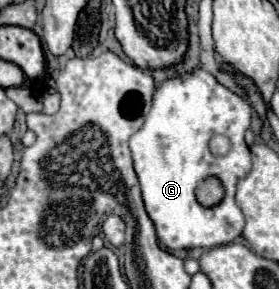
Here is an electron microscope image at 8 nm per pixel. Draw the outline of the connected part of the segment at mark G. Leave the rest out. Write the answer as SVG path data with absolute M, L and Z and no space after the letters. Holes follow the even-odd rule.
M194 67L192 71L188 71L182 77L168 77L154 91L152 109L146 115L142 129L130 137L130 149L132 149L132 157L134 157L134 169L140 179L146 211L148 211L150 219L154 221L158 241L162 245L166 245L170 251L192 249L192 247L210 249L216 245L230 243L242 233L244 215L242 215L240 207L234 203L234 193L236 193L238 177L244 177L250 171L250 149L244 143L244 133L250 127L250 117L252 117L250 103L242 95L224 87L212 73L208 73L202 67ZM214 135L226 135L230 139L232 147L226 155L210 153L208 143ZM208 177L220 179L220 183L224 187L224 197L214 207L204 207L194 197L198 183L202 183Z

